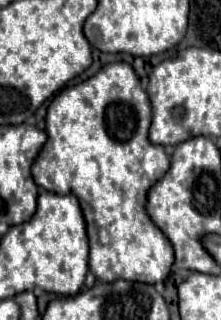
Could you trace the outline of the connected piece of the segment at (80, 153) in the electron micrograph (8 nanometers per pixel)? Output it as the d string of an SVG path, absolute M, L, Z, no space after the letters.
M126 62L108 64L90 80L64 88L48 106L48 142L44 144L32 166L32 176L34 182L48 192L74 194L80 200L90 240L90 272L100 282L128 280L158 284L166 282L172 272L174 248L146 212L148 190L168 172L170 158L166 156L162 146L150 144L148 128L150 100L142 90L132 66Z

